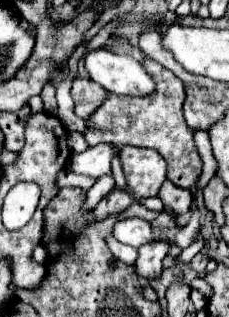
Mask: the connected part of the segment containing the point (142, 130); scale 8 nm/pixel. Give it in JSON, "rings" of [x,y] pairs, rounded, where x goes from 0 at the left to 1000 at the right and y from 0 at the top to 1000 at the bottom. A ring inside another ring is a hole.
{"rings":[[[646,192],[620,205],[681,262],[672,287],[629,306],[541,300],[541,319],[489,319],[489,312],[507,312],[507,300],[472,293],[463,319],[402,356],[402,375],[410,375],[410,394],[428,413],[419,420],[376,413],[367,432],[393,464],[410,464],[428,451],[489,451],[515,464],[576,457],[681,470],[734,514],[734,565],[795,596],[830,596],[882,546],[882,502],[847,457],[838,407],[803,388],[803,363],[795,363],[803,274],[795,274],[786,249],[760,230],[742,230],[734,218],[716,218],[699,199]]]}

